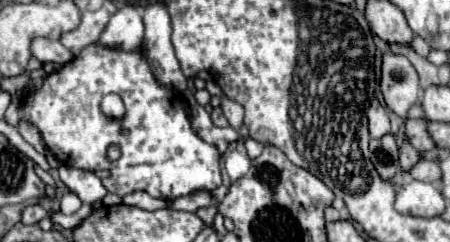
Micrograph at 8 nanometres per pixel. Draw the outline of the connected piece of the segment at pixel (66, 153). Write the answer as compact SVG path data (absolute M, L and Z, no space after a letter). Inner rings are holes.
M100 44L86 46L82 52L74 56L74 60L64 64L58 72L48 74L40 90L26 96L20 108L20 116L40 130L46 146L54 152L54 156L62 164L82 168L82 170L108 170L110 176L102 178L102 182L108 192L114 192L118 196L144 190L154 198L172 202L180 196L188 196L198 190L212 192L222 184L216 146L206 144L192 130L182 96L176 90L156 82L140 50L124 52L124 50L110 50ZM112 92L118 94L126 106L126 114L122 118L110 118L100 110L102 98ZM110 144L118 144L122 152L122 156L116 162L106 160L106 148Z

